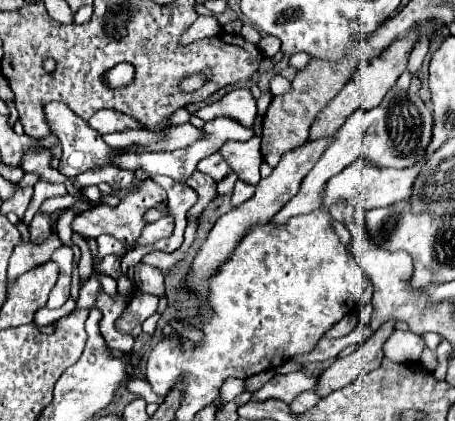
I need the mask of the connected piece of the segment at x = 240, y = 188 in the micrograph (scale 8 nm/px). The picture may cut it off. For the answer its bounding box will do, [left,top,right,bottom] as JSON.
[231,181,255,207]

